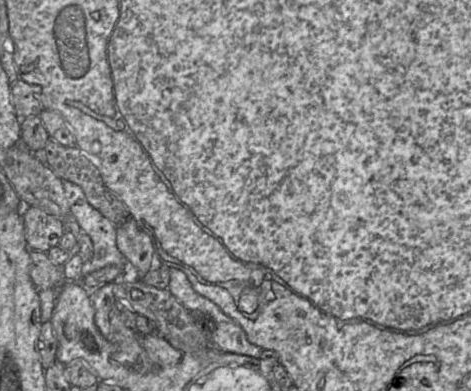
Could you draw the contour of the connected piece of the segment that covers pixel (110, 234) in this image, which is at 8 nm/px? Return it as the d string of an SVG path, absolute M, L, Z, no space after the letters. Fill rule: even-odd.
M62 180L62 184L71 213L93 245L92 258L83 263L82 277L111 265L125 267L125 272L131 271L128 260L116 244L117 227L89 204L78 185L68 180Z

